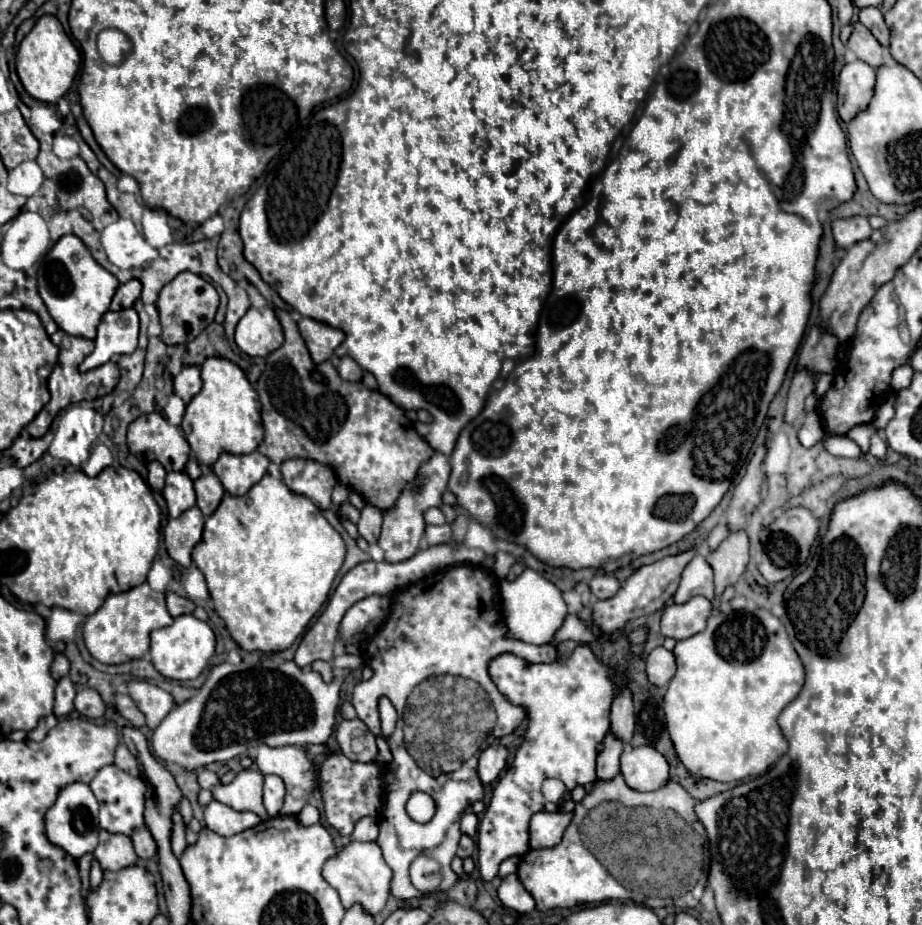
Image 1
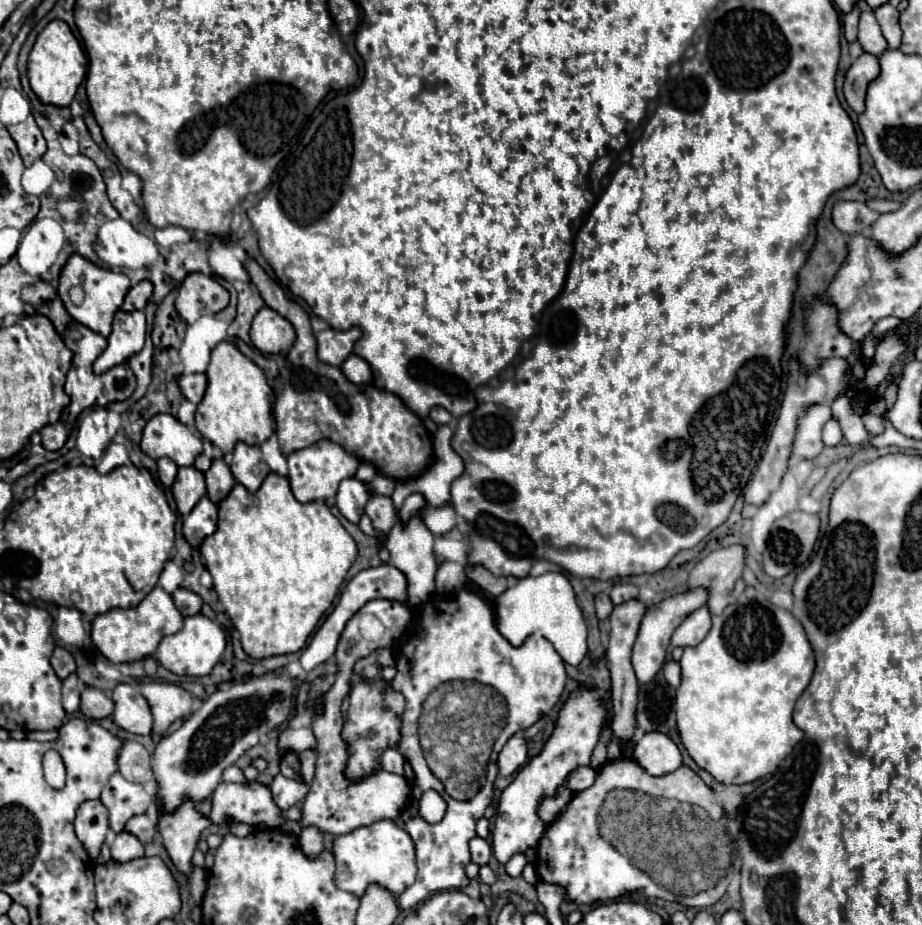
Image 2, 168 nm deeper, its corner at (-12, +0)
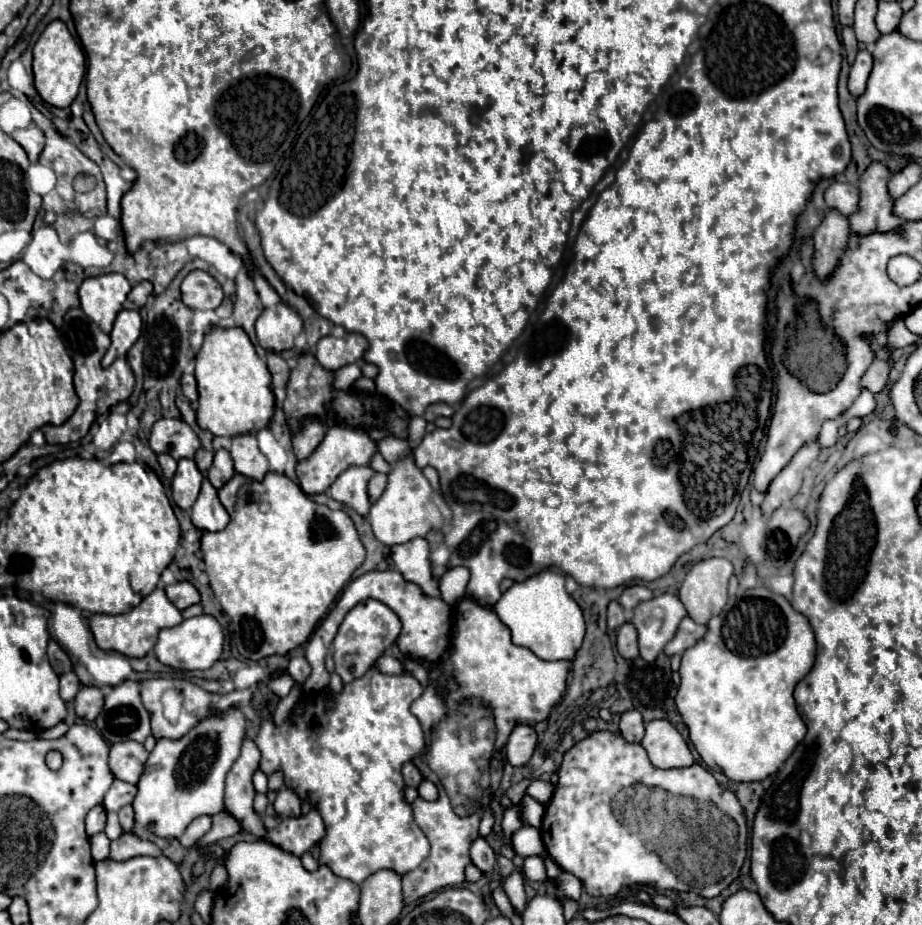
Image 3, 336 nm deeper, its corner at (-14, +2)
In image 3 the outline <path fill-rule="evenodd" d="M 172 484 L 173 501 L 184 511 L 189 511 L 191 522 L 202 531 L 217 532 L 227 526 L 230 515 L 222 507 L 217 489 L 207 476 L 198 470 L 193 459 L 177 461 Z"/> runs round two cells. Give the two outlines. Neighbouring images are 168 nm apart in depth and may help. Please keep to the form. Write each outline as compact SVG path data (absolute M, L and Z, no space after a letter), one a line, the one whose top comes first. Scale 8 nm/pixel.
M181 458L177 461L171 489L173 501L179 508L191 511L194 501L198 499L203 477L193 459Z
M207 476L203 477L198 499L194 501L190 515L196 528L209 532L223 530L230 520L230 515L219 500L217 489Z

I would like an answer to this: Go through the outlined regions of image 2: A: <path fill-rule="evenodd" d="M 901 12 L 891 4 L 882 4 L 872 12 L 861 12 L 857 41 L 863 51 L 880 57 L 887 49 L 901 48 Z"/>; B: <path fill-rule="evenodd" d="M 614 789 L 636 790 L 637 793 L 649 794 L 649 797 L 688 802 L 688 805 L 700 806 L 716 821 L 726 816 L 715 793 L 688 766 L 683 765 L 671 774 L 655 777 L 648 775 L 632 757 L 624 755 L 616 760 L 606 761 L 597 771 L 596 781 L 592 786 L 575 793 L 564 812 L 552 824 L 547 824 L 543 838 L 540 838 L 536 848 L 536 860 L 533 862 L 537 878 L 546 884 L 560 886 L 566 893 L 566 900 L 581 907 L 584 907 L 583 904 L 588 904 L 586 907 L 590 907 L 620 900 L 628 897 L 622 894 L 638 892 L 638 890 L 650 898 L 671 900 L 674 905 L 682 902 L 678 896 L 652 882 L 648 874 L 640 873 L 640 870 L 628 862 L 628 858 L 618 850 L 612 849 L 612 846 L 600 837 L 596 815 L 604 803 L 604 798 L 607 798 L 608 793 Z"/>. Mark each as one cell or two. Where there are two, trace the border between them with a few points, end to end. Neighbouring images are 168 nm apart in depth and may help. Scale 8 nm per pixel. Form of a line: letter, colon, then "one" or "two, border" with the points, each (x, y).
A: two, border (873, 11), (872, 13), (889, 48)
B: one

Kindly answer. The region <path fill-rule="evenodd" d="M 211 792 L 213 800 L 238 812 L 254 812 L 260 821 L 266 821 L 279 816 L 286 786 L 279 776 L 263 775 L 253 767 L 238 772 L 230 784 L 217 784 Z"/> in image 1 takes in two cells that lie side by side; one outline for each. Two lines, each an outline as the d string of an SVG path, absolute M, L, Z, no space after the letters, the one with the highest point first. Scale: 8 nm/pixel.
M256 767L241 770L230 784L217 784L212 792L216 800L238 812L254 812L260 821L271 818L263 803L264 775Z
M264 775L263 803L270 817L279 816L284 805L286 786L284 780L276 775Z

